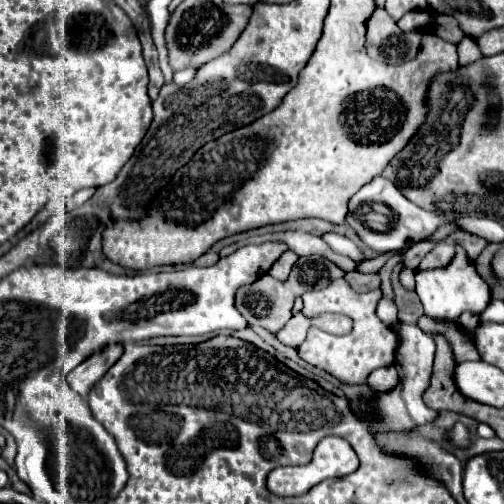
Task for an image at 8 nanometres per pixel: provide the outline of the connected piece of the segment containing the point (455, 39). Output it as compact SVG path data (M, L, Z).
M452 14L438 16L431 33L456 45L468 36Z

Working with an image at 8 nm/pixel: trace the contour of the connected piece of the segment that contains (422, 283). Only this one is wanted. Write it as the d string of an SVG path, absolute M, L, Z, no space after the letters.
M456 246L456 256L446 268L416 272L416 294L424 304L424 314L438 320L456 320L466 310L480 314L490 302L488 284L478 276L474 264L460 246Z

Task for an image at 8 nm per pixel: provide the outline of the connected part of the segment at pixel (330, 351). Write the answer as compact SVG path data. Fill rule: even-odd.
M344 278L330 282L322 290L306 292L302 296L302 311L307 317L312 318L324 312L338 312L338 314L350 316L354 320L354 328L346 336L332 336L318 328L310 328L306 340L298 346L300 358L304 362L332 374L336 380L340 380L344 384L366 384L366 378L372 370L394 364L396 350L398 350L398 334L392 328L384 326L380 322L380 318L376 316L376 304L378 304L380 296L382 296L380 290L372 290L366 294L354 292Z

